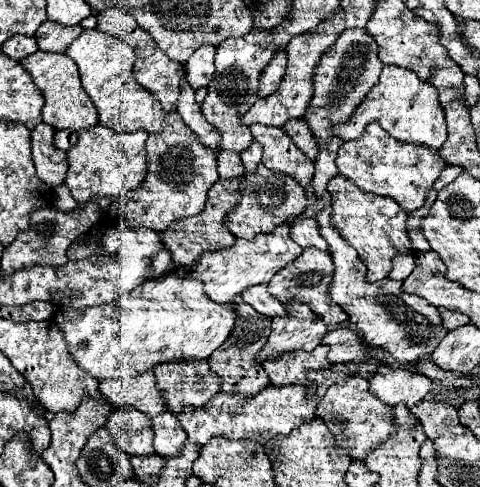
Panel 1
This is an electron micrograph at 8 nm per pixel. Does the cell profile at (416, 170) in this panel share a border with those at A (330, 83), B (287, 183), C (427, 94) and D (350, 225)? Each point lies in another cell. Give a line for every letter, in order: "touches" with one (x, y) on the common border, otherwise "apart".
A: touches (336, 156)
B: apart
C: touches (391, 135)
D: touches (373, 193)

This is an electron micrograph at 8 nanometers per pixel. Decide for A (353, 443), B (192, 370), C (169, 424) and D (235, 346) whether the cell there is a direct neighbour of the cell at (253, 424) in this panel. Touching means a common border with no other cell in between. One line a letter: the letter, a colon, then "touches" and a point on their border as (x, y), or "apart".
A: touches (315, 406)
B: touches (198, 407)
C: touches (181, 426)
D: touches (245, 395)

